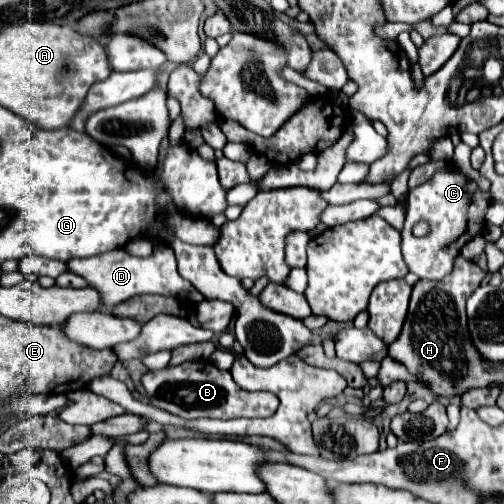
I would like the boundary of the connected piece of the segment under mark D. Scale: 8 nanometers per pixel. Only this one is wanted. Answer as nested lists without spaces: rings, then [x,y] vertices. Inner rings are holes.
[[[121,248],[121,250],[111,250],[103,256],[69,260],[67,266],[71,272],[83,276],[89,282],[89,286],[101,292],[103,304],[107,308],[111,308],[113,304],[121,304],[123,300],[129,300],[133,296],[141,296],[141,294],[159,294],[159,296],[171,296],[177,300],[185,298],[185,280],[177,272],[173,250],[155,248],[151,256],[137,258],[137,256],[129,256]]]

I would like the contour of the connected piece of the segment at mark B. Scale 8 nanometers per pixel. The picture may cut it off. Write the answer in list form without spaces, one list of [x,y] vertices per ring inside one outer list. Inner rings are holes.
[[[207,360],[183,362],[173,368],[147,372],[141,376],[141,384],[147,392],[149,404],[181,418],[267,418],[271,416],[279,400],[271,392],[245,392],[241,390],[229,372],[219,370]]]

